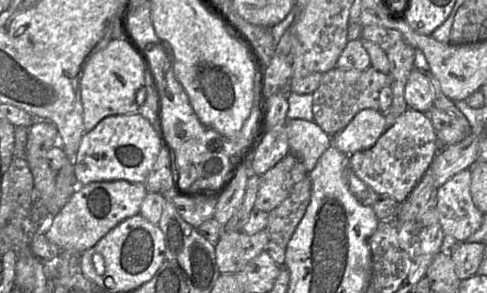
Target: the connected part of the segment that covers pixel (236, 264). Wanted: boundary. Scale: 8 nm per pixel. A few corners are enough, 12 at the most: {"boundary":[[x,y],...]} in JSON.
{"boundary":[[265,228],[254,235],[224,232],[215,244],[221,274],[238,273],[265,250]]}

